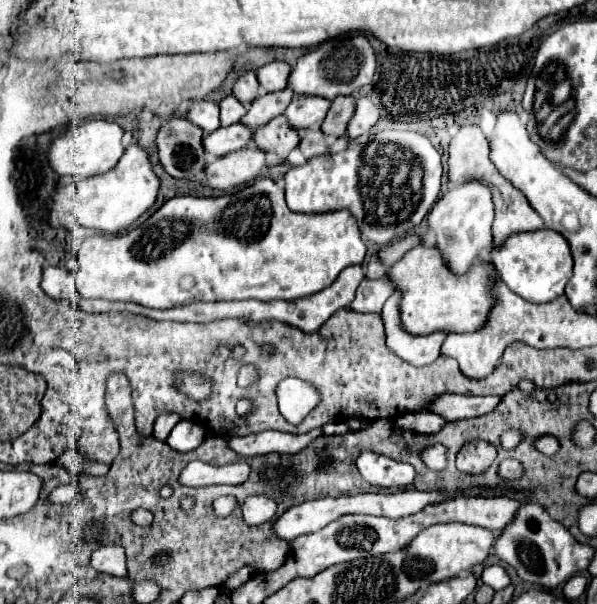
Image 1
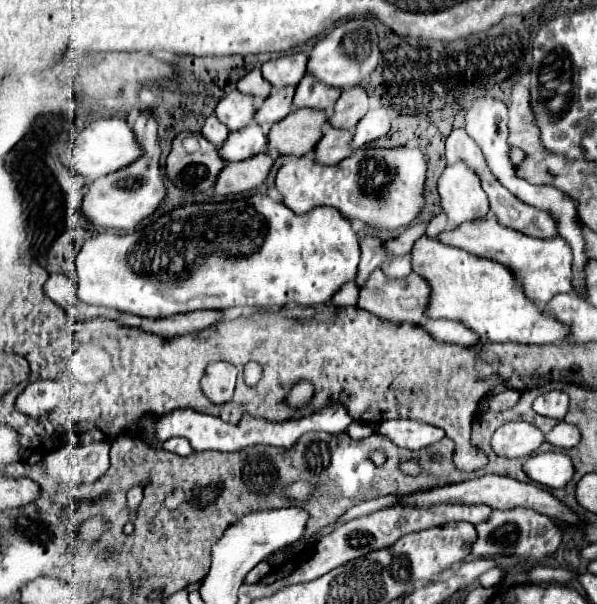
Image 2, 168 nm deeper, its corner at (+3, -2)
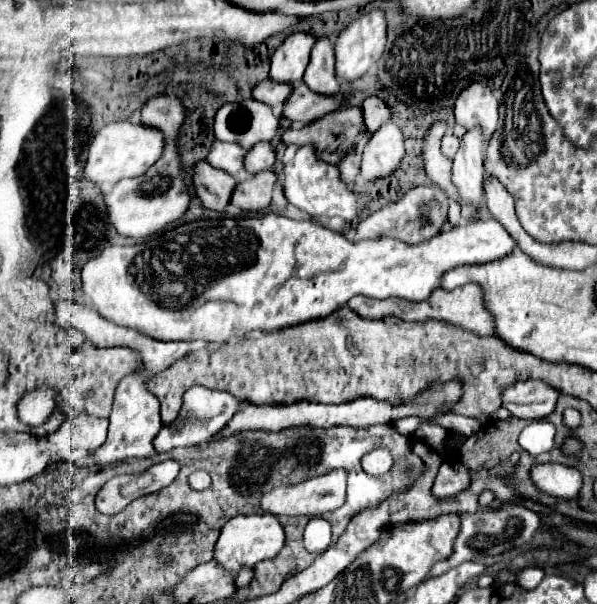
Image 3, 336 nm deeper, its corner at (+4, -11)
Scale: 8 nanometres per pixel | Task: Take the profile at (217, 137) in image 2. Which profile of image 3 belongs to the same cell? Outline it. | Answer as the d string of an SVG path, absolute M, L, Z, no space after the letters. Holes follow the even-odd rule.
M215 139L209 149L207 161L217 169L235 173L235 171L243 169L243 155L245 155L245 149L239 147L237 143L227 143L227 141Z

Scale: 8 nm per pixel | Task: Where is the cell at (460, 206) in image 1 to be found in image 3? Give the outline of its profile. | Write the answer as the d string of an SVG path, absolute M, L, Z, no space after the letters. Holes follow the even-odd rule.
M467 131L461 147L453 159L451 181L457 187L463 203L473 207L483 207L485 191L483 191L483 143L481 131Z

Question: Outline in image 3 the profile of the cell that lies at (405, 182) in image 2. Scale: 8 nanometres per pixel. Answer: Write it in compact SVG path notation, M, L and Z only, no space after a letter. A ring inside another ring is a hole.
M301 147L297 151L297 155L293 157L293 161L289 161L283 169L285 179L283 179L283 191L285 197L291 205L295 205L297 209L305 211L307 215L315 217L315 215L325 215L325 217L343 217L345 221L353 221L363 207L369 205L369 201L361 199L359 193L355 193L353 189L349 189L341 179L339 179L339 171L335 165L327 165L323 161L319 161L315 157L313 147Z

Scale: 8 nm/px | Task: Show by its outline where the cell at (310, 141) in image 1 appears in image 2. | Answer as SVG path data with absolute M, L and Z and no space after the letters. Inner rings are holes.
M326 126L324 136L318 142L314 154L322 164L338 164L340 160L344 160L352 154L350 142L352 142L352 134L348 130L338 130L338 128Z

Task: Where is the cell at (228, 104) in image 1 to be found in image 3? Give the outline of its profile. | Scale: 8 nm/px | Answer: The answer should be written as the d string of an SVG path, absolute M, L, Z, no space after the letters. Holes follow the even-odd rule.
M243 99L225 103L215 115L215 137L239 143L249 149L259 141L271 141L279 127L279 117L265 103Z

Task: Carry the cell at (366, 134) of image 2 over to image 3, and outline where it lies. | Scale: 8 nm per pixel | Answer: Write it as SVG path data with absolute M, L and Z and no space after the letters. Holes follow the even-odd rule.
M383 123L369 139L369 143L363 149L361 159L361 177L365 181L375 181L379 177L391 175L401 157L403 157L403 133L393 123Z

